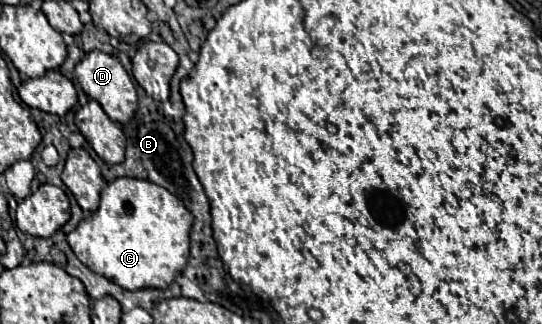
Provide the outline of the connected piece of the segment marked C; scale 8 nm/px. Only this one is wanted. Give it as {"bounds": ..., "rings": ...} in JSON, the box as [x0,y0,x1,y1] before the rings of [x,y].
{"bounds":[67,177,191,291],"rings":[[[119,177],[107,183],[107,187],[101,191],[99,209],[93,213],[91,219],[83,219],[77,229],[67,235],[67,241],[83,265],[87,265],[93,273],[99,273],[105,279],[117,283],[119,287],[125,287],[129,291],[145,287],[167,289],[175,281],[175,277],[185,269],[185,263],[189,259],[191,225],[191,211],[165,187],[135,177]]]}

